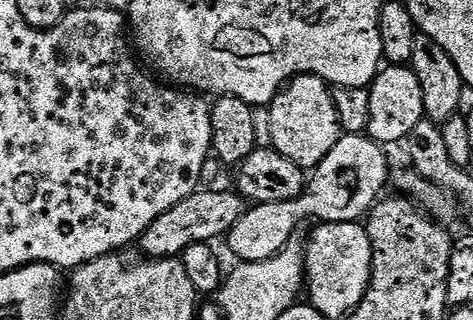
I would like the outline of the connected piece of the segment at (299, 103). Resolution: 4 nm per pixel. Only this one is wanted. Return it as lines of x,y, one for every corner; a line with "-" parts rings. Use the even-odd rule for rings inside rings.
293,76
272,99
267,112
268,132
272,135
271,147
290,158
290,162
298,162
298,166
305,170
319,166
322,158
334,150
342,135
332,88
317,76

